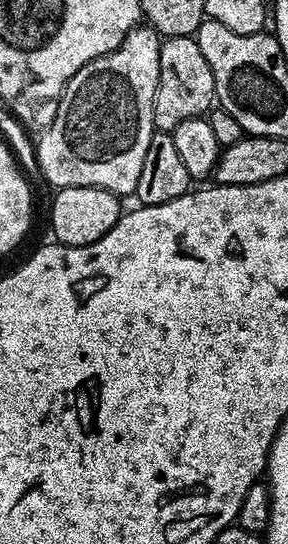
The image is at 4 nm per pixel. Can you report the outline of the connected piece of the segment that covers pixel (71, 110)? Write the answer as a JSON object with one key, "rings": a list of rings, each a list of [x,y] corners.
{"rings":[[[138,25],[127,35],[123,45],[103,57],[97,57],[61,91],[56,100],[57,112],[49,128],[36,140],[40,178],[45,178],[53,189],[62,187],[98,187],[118,197],[132,196],[139,185],[139,172],[143,170],[143,157],[151,145],[154,133],[155,93],[159,89],[159,51],[162,36],[148,25]]]}

